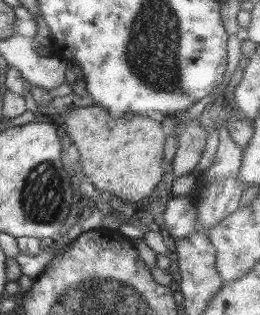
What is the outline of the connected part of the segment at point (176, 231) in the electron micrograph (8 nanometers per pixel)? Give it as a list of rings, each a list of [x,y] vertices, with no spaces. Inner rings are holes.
[[[187,196],[169,197],[164,209],[164,227],[173,238],[190,236],[197,231],[195,225],[195,205]]]

